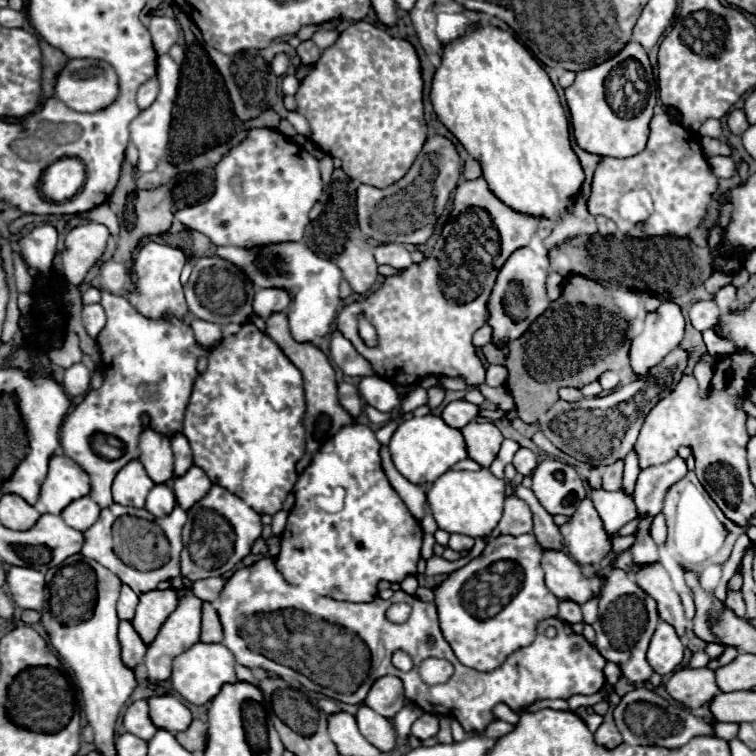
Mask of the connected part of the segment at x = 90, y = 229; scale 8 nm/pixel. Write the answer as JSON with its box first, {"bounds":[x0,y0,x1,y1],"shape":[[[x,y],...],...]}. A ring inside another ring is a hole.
{"bounds":[60,222,108,286],"shape":[[[86,222],[66,234],[66,248],[60,254],[66,280],[72,280],[74,286],[82,284],[86,272],[104,254],[108,236],[108,228],[98,222]]]}

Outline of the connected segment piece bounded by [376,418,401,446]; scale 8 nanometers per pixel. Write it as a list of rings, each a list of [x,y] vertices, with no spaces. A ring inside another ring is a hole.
[[[401,418],[392,419],[388,424],[384,424],[380,430],[376,430],[376,438],[378,438],[378,442],[380,442],[382,446],[388,446],[388,442],[390,442],[390,438],[392,438],[392,434],[396,432],[396,428],[398,428],[400,422]]]

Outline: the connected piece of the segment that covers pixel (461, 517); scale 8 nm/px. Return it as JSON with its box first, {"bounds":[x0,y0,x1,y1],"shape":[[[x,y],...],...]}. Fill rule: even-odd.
{"bounds":[426,468,506,538],"shape":[[[482,468],[480,472],[448,470],[432,484],[426,496],[428,496],[432,516],[440,530],[446,530],[448,534],[456,532],[456,534],[478,538],[478,536],[488,536],[490,530],[500,522],[502,506],[506,498],[504,488],[506,488],[506,482],[492,476],[488,468]]]}

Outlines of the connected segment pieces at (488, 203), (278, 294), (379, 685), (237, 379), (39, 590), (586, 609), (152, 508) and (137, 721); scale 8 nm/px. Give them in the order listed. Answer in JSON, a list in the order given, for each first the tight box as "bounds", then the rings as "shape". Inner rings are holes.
[{"bounds":[336,178,538,388],"shape":[[[484,178],[478,180],[464,180],[458,184],[452,200],[452,212],[450,220],[444,224],[432,252],[420,262],[412,264],[410,268],[402,270],[396,276],[388,276],[382,286],[366,296],[364,300],[352,302],[344,306],[344,310],[336,318],[338,330],[354,344],[358,354],[362,354],[374,374],[378,378],[384,378],[398,386],[412,386],[418,384],[426,376],[452,376],[452,378],[464,378],[470,388],[476,388],[484,384],[486,370],[482,366],[482,360],[476,354],[476,346],[472,344],[472,336],[478,328],[482,328],[488,322],[488,298],[492,294],[492,288],[496,284],[496,276],[508,256],[528,246],[530,238],[534,236],[538,228],[536,218],[522,216],[514,210],[510,210],[506,204],[502,204],[488,188]],[[358,314],[364,314],[368,322],[378,332],[378,344],[368,346],[358,332]]]},{"bounds":[254,288,290,318],"shape":[[[262,288],[254,298],[254,314],[268,318],[272,312],[286,310],[290,304],[290,296],[284,288]]]},{"bounds":[364,676,406,718],"shape":[[[396,676],[378,678],[370,688],[364,704],[368,704],[372,710],[382,714],[384,718],[394,718],[394,714],[400,712],[406,704],[402,680]]]},{"bounds":[184,322,306,516],"shape":[[[246,322],[246,324],[242,324],[242,328],[240,328],[238,334],[232,334],[232,336],[224,338],[216,348],[212,348],[208,352],[208,368],[202,374],[198,374],[198,378],[194,382],[190,404],[186,408],[184,436],[188,438],[188,442],[192,446],[194,464],[200,466],[214,484],[220,484],[222,488],[226,488],[234,496],[242,498],[258,514],[270,514],[272,516],[272,514],[280,512],[284,498],[290,494],[290,490],[292,490],[292,486],[296,484],[296,478],[298,478],[298,474],[296,474],[296,462],[304,454],[304,426],[302,426],[304,410],[306,410],[306,404],[304,404],[304,390],[302,390],[302,374],[300,374],[300,370],[288,360],[288,356],[284,356],[284,352],[280,352],[280,346],[266,332],[258,330],[252,322]]]},{"bounds":[6,566,44,610],"shape":[[[10,566],[6,574],[6,582],[12,594],[12,600],[20,608],[30,608],[30,610],[40,610],[42,600],[44,600],[44,574],[32,570],[32,568],[22,568],[22,566]]]},{"bounds":[582,588,600,624],"shape":[[[600,588],[594,592],[592,600],[588,600],[588,602],[584,602],[584,604],[582,604],[584,622],[588,622],[588,624],[592,624],[592,622],[596,620],[596,616],[598,616],[598,596],[600,596]]]},{"bounds":[146,484,176,518],"shape":[[[156,484],[146,498],[146,510],[156,518],[168,516],[174,510],[174,506],[176,506],[176,496],[168,484]]]},{"bounds":[124,700,158,740],"shape":[[[138,700],[138,702],[134,702],[128,708],[128,712],[124,716],[124,728],[130,734],[134,734],[134,736],[138,736],[142,740],[150,740],[156,734],[158,728],[152,724],[152,720],[148,716],[148,704],[146,704],[146,700]]]}]

